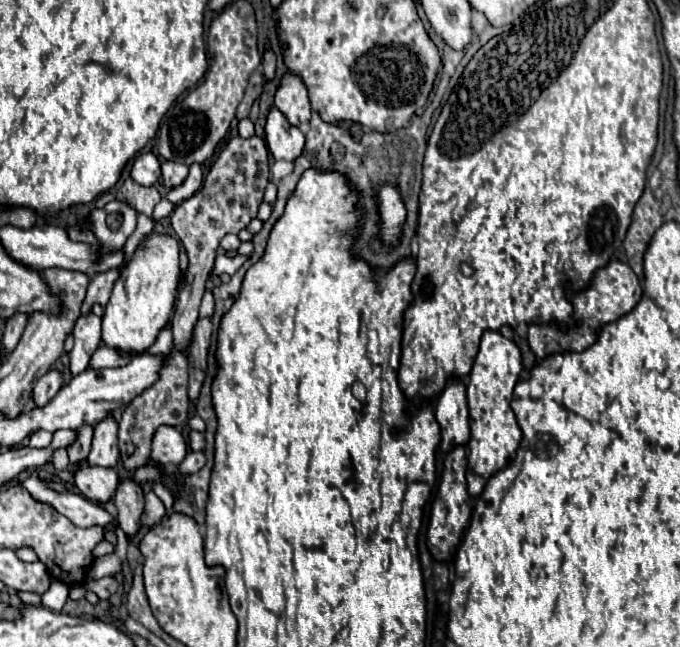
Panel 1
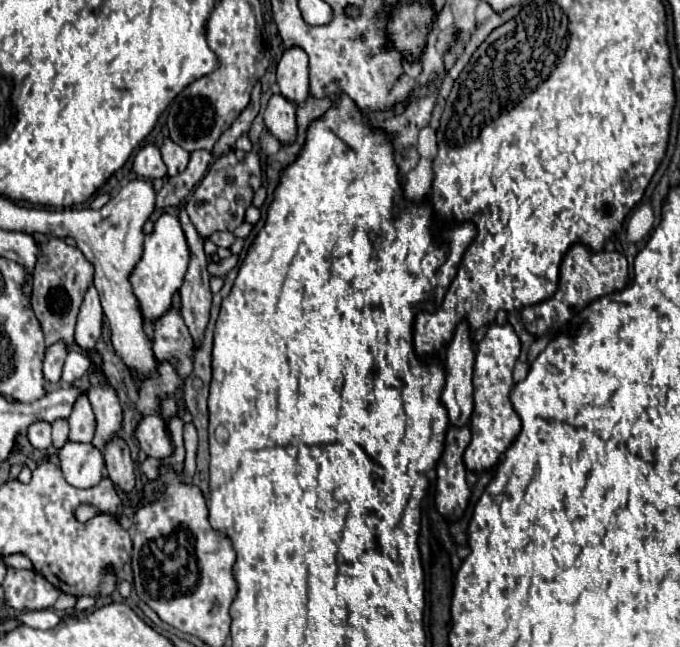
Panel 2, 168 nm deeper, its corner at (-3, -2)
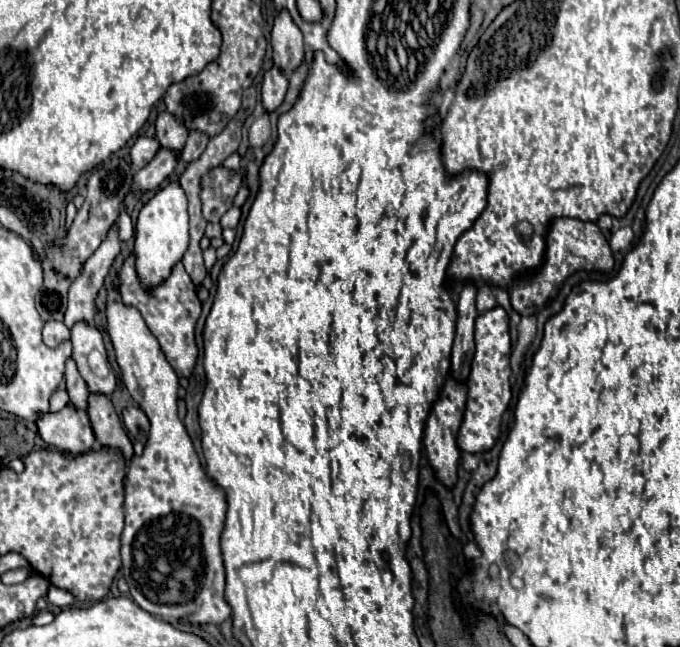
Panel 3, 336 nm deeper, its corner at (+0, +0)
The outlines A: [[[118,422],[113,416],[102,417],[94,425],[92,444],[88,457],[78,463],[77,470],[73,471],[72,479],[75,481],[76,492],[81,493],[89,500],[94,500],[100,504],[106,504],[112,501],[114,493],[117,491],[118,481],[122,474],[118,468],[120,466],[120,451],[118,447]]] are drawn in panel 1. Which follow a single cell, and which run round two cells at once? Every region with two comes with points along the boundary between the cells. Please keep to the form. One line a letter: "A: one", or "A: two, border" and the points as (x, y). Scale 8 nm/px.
A: two, border (86, 458), (90, 464), (117, 468)

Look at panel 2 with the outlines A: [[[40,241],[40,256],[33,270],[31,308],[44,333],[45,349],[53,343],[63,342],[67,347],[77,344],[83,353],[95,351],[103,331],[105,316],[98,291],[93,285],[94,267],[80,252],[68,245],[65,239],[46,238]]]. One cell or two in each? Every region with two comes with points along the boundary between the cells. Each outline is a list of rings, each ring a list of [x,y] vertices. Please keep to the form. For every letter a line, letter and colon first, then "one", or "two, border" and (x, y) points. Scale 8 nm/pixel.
A: two, border (92, 285), (84, 292), (83, 300), (78, 309), (74, 326), (75, 343)

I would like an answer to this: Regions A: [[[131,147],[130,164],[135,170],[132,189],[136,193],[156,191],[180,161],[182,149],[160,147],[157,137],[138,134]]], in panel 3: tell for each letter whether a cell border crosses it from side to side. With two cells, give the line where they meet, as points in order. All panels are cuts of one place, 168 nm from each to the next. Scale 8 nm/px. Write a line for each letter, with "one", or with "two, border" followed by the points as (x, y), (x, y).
A: two, border (159, 146), (152, 158), (145, 165), (135, 170)

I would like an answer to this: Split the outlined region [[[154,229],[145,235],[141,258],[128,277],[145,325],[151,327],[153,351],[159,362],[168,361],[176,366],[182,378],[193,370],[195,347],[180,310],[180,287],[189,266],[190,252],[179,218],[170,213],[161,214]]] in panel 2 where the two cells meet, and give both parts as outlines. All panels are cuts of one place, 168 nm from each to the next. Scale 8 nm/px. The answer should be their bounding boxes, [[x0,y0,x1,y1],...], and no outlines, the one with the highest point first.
[[128,214,190,326],[150,293,195,379]]

